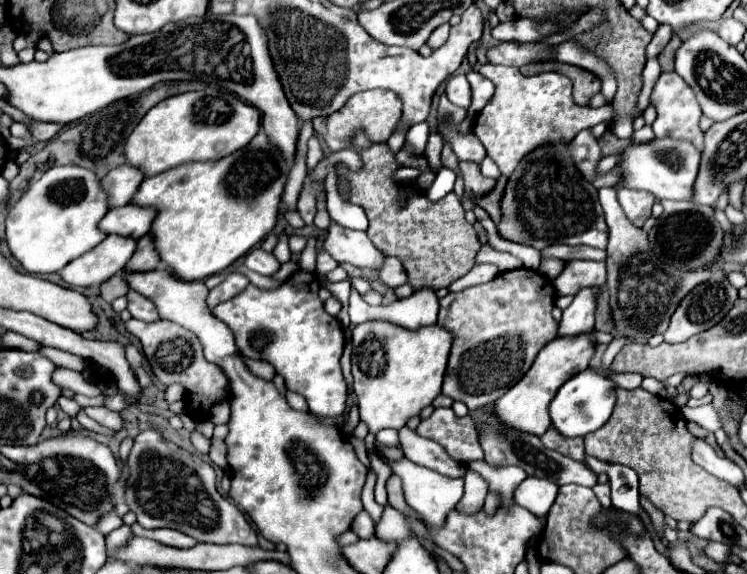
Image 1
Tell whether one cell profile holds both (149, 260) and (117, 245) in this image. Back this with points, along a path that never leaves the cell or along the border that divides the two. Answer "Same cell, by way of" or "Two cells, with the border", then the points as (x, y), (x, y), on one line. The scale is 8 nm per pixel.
Two cells, with the border (124, 270), (124, 267), (126, 267), (128, 261), (136, 252), (137, 240)

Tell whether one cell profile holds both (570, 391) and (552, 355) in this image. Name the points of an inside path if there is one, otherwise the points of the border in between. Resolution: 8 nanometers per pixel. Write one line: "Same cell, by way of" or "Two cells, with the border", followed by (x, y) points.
Two cells, with the border (551, 426), (552, 420), (549, 414), (549, 406), (554, 400), (556, 393), (568, 379), (571, 379), (574, 375), (590, 366)

